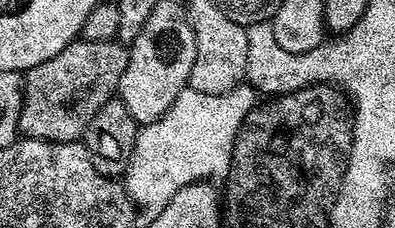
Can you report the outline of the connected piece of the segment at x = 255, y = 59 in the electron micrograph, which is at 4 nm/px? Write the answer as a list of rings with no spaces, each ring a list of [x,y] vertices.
[[[272,22],[250,23],[245,27],[247,33],[247,69],[245,77],[248,86],[264,93],[267,97],[290,95],[314,83],[344,84],[347,77],[347,52],[349,46],[344,37],[326,41],[321,46],[311,49],[308,56],[287,53],[279,41],[275,41]]]

